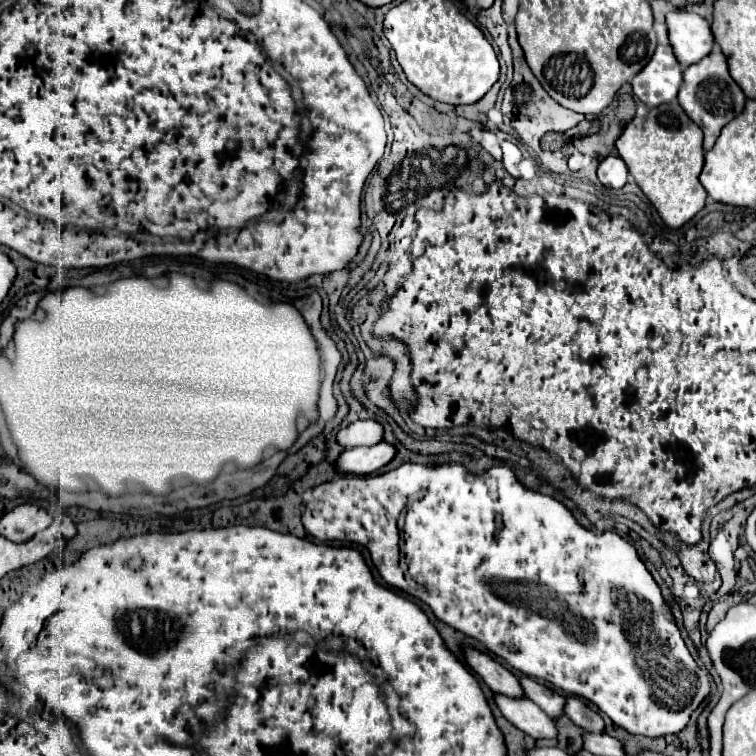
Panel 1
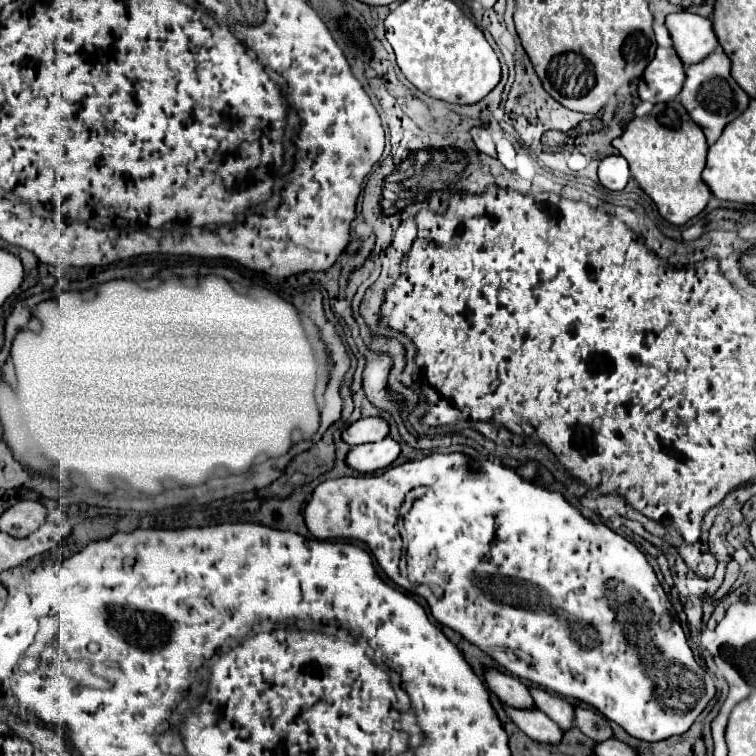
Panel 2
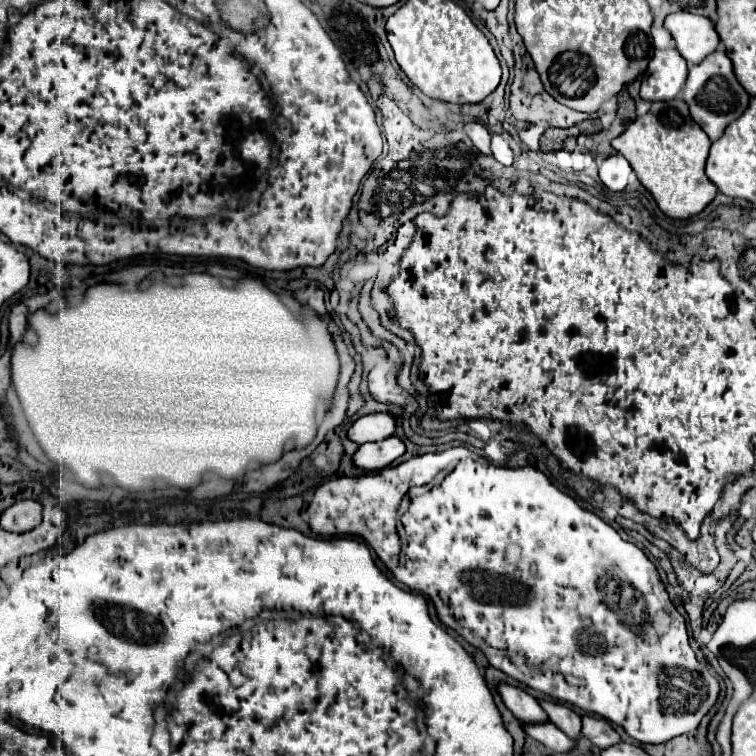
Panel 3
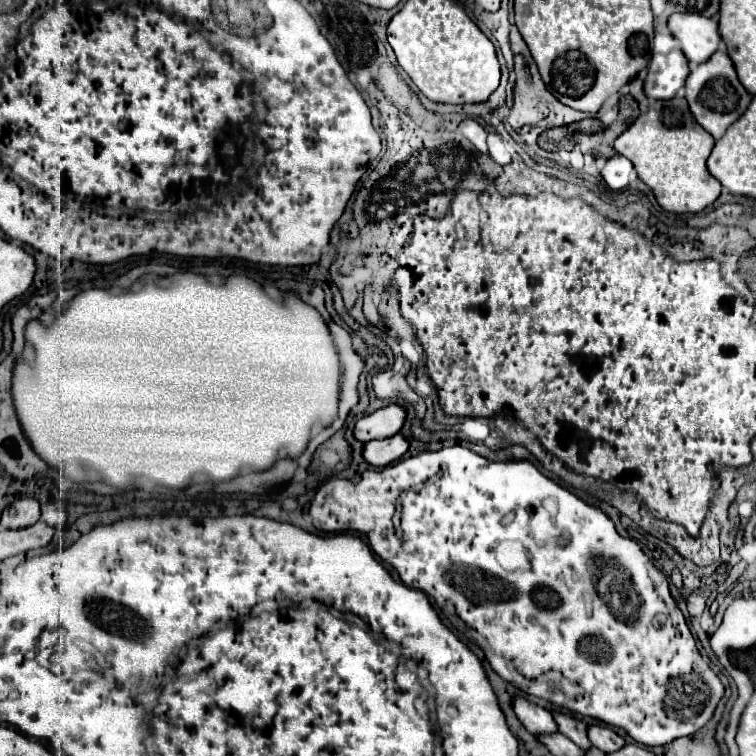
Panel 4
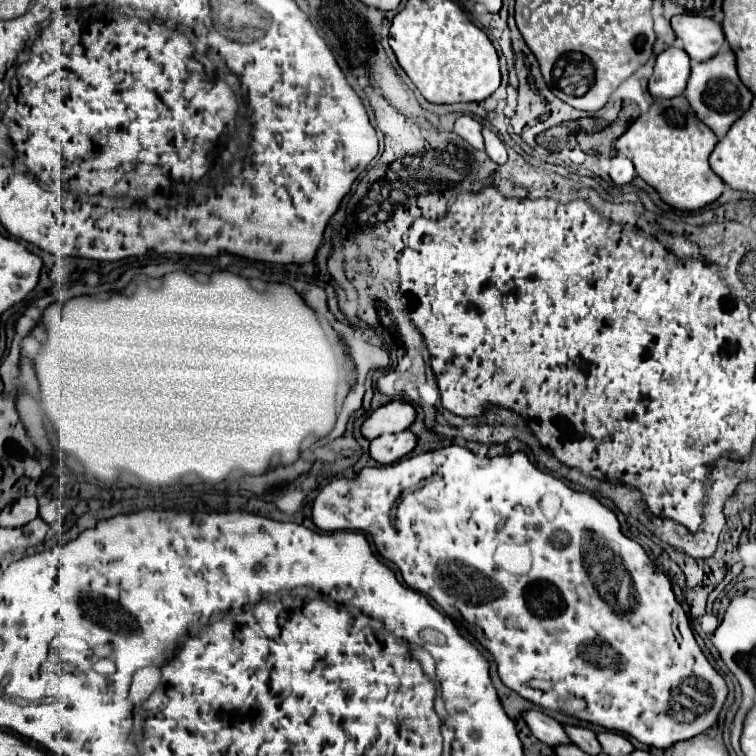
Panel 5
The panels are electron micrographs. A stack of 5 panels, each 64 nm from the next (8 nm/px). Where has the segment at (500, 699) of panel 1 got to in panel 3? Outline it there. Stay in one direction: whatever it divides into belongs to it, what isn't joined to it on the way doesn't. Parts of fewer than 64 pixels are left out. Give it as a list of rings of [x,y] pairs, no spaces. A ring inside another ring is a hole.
[[[548,722],[548,724],[522,724],[522,726],[528,736],[538,740],[540,744],[544,744],[552,752],[568,752],[574,746],[574,742],[560,728],[556,728],[556,724],[552,724],[552,722]]]

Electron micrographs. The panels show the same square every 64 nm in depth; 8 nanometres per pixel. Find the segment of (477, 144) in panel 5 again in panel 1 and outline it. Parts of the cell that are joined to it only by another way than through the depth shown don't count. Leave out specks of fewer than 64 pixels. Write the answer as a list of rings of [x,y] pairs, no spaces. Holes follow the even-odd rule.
[[[484,130],[484,132],[482,132],[482,142],[480,142],[480,146],[482,146],[486,152],[490,152],[490,154],[492,154],[496,160],[502,160],[500,140],[496,138],[496,134],[494,134],[494,132]]]

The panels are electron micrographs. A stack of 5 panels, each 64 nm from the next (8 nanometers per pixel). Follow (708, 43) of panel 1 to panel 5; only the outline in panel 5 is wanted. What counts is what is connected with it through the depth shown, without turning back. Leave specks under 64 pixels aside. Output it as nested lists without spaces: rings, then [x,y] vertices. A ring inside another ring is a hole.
[[[678,14],[672,16],[672,30],[680,40],[680,46],[686,50],[690,60],[704,62],[720,50],[724,44],[724,34],[718,22],[706,16]]]

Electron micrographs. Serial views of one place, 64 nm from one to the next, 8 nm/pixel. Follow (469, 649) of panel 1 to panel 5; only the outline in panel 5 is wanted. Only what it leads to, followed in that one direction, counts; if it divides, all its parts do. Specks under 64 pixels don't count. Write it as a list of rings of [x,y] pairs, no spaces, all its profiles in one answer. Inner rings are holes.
[[[526,710],[522,712],[524,722],[528,724],[530,732],[544,744],[548,746],[558,746],[558,744],[568,744],[568,736],[562,730],[560,722],[556,722],[552,716],[540,712],[540,710]]]

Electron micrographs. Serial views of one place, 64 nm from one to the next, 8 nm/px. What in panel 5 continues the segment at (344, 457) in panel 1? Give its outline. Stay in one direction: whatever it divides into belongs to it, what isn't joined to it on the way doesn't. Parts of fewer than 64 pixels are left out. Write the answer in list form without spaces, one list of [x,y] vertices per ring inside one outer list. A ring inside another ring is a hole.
[[[410,430],[384,434],[370,442],[370,458],[374,458],[378,464],[392,464],[404,458],[408,452],[412,452],[414,446],[416,446],[416,436]]]

